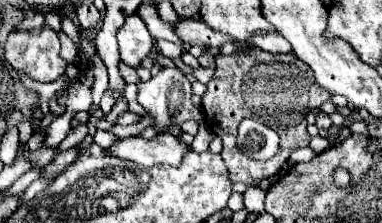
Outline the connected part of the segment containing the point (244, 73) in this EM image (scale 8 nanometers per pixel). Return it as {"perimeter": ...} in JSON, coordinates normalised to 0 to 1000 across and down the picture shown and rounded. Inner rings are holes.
{"perimeter":[[[660,229],[660,247],[628,247],[628,238],[613,238],[602,256],[565,256],[565,318],[560,318],[560,345],[545,363],[545,408],[534,417],[529,435],[529,498],[534,498],[534,543],[545,561],[545,578],[555,596],[565,596],[581,632],[586,632],[586,668],[581,668],[581,713],[602,767],[602,812],[607,821],[639,821],[649,839],[660,830],[675,830],[686,803],[702,803],[702,794],[717,794],[733,749],[754,722],[759,686],[785,668],[785,659],[801,659],[812,641],[812,605],[801,587],[801,516],[822,489],[822,480],[838,480],[848,453],[864,453],[869,426],[859,408],[848,408],[822,336],[817,336],[817,309],[801,291],[801,283],[785,283],[785,265],[775,265],[775,247],[764,238],[749,238],[749,247],[712,247],[712,238],[696,238],[696,229]],[[644,525],[660,525],[660,534],[675,534],[675,543],[696,543],[702,570],[723,578],[733,614],[733,677],[723,686],[717,713],[707,713],[702,731],[670,731],[660,713],[639,713],[639,695],[628,686],[628,668],[618,659],[618,614],[623,614],[623,552]]]}

